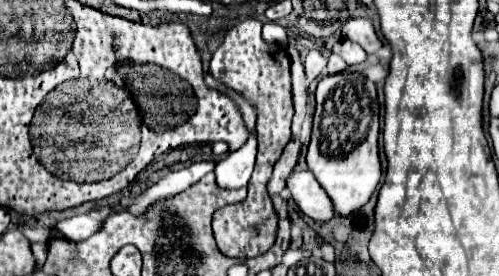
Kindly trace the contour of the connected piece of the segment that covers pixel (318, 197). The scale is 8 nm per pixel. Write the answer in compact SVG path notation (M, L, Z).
M309 171L293 173L287 179L287 189L301 213L311 217L313 221L329 221L335 217L331 199L327 197L327 193L323 193L323 187Z

